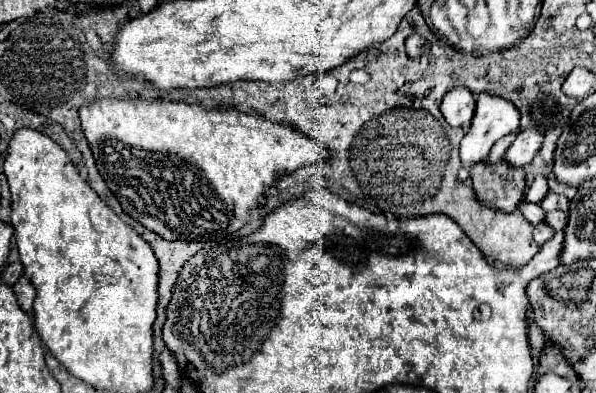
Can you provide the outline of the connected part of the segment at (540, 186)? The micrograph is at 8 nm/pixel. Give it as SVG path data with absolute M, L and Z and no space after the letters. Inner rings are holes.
M537 176L533 180L533 184L529 186L527 194L525 194L525 200L527 202L541 202L541 198L545 198L545 194L549 192L549 186L547 186L547 178L545 176Z

